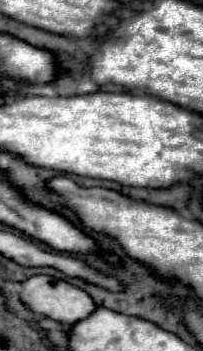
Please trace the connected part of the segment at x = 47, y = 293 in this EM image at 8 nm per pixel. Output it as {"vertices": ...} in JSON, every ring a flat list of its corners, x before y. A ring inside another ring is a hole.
{"vertices":[[52,276,24,280,20,298,30,310,62,324,76,324,96,310,96,302,88,292]]}

